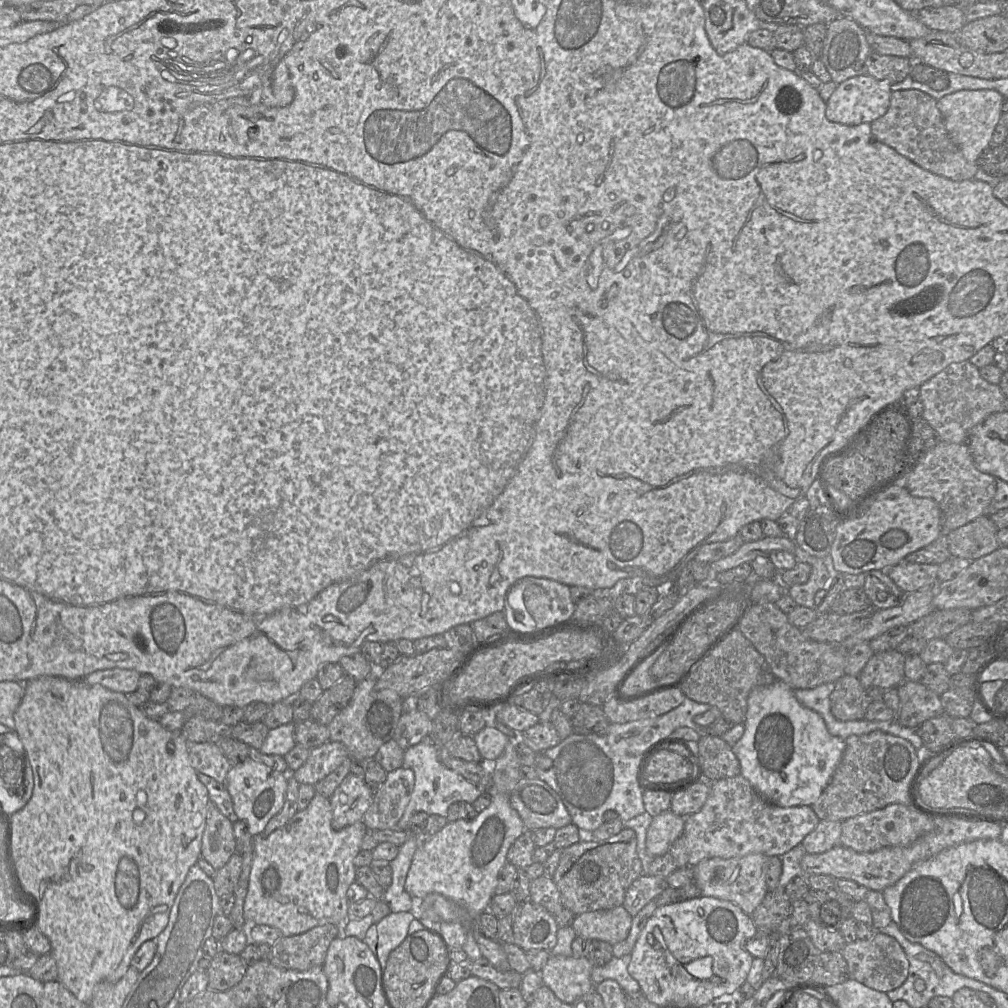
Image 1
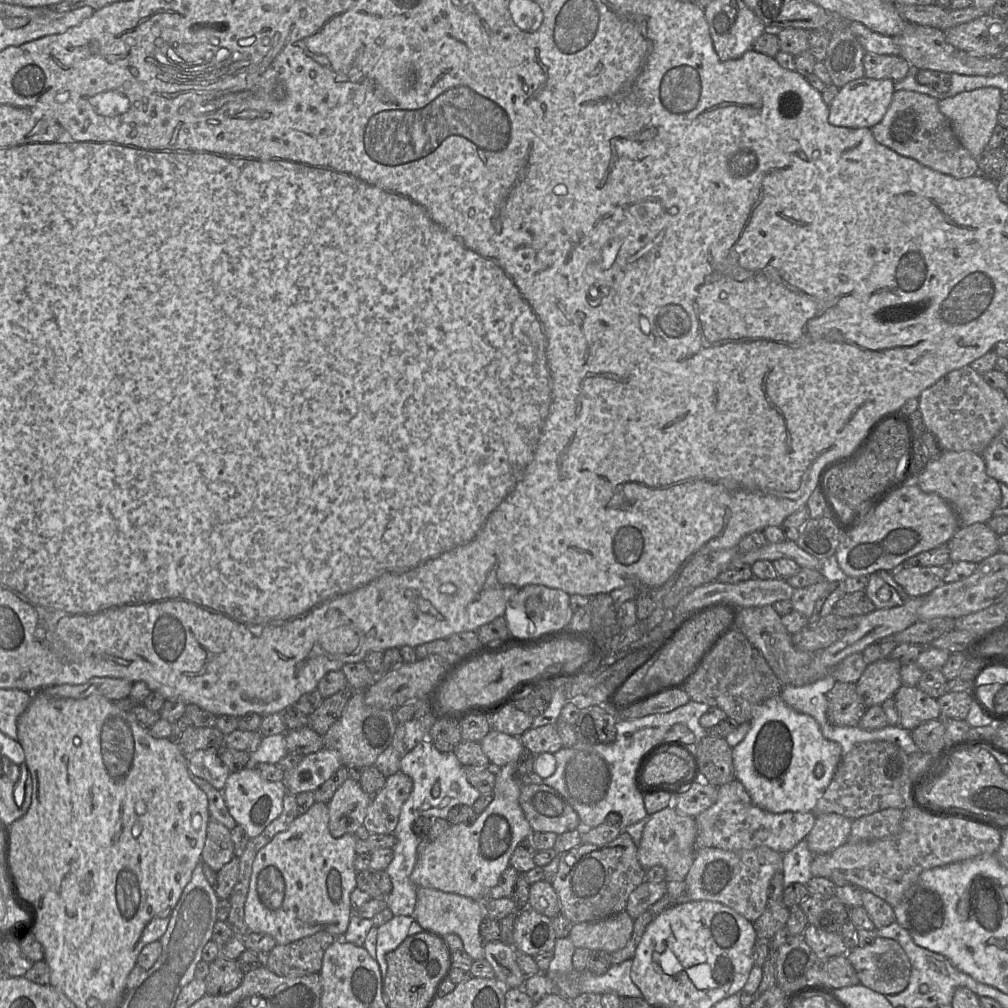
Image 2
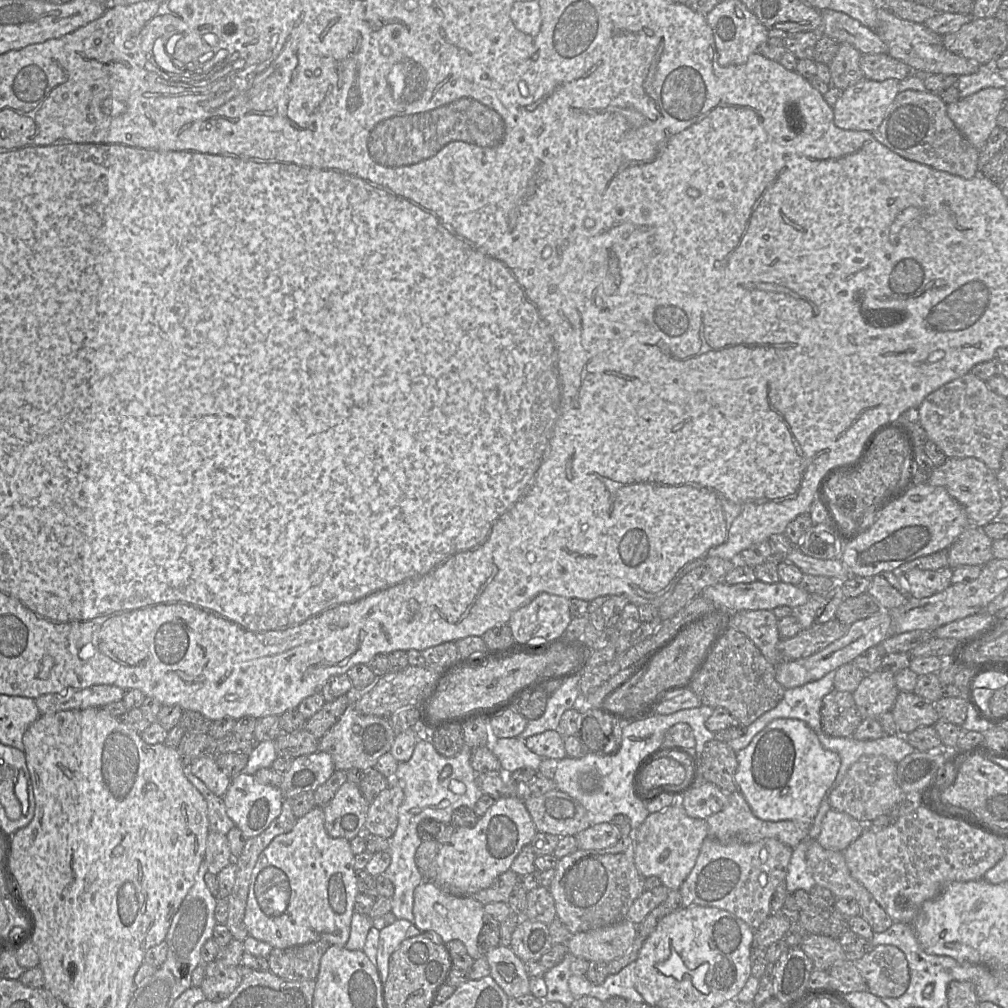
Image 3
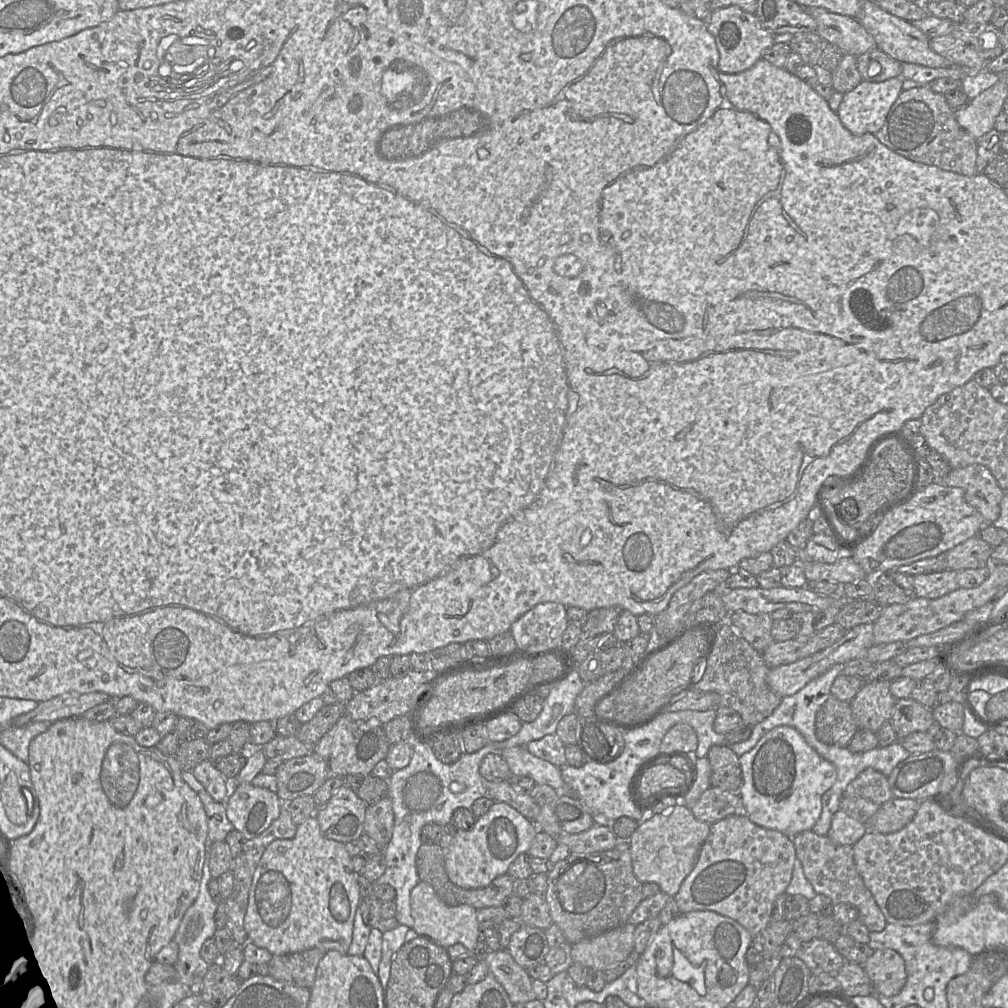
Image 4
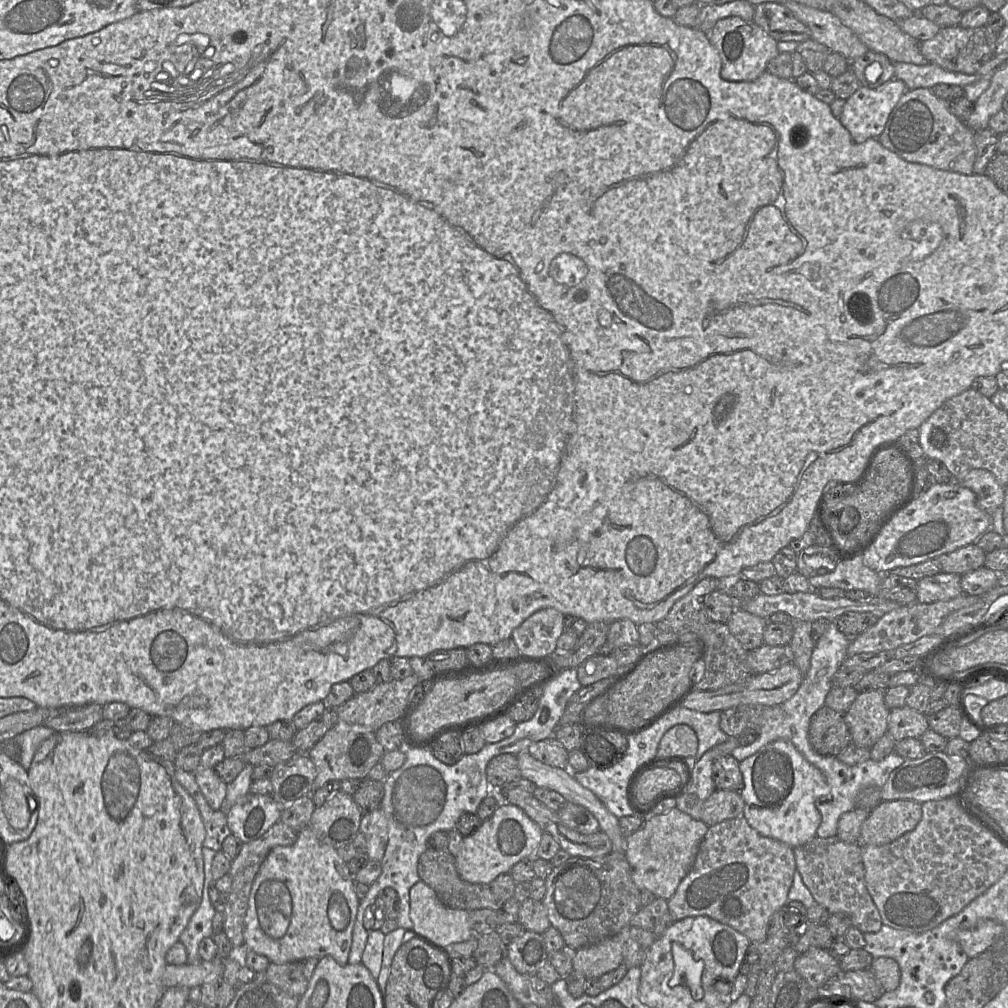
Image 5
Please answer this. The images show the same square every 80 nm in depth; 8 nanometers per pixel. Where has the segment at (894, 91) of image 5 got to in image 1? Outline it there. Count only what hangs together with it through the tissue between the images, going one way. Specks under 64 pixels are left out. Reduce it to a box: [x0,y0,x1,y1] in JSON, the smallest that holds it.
[826,74,891,125]

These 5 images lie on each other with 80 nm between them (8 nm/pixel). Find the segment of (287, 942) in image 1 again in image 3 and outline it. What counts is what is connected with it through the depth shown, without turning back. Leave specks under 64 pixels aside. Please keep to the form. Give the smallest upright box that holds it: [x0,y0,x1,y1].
[268,942,330,980]

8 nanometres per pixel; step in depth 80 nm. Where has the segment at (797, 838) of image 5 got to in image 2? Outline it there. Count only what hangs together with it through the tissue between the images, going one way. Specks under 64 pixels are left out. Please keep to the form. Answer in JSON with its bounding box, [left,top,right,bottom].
[732,696,842,813]

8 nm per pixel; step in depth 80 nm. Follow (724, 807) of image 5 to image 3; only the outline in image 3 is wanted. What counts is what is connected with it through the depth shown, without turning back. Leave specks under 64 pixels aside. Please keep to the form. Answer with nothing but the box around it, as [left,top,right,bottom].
[679,782,728,820]

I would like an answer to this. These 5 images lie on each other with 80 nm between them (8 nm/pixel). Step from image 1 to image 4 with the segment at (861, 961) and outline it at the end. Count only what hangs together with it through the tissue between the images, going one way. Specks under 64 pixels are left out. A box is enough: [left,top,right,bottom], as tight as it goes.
[862,949,907,996]

